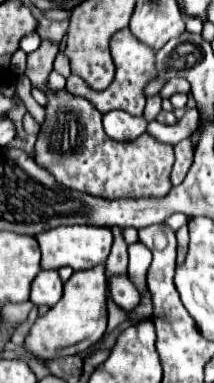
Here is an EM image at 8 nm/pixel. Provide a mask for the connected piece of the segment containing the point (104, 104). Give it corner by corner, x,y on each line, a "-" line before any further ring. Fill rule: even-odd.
130,29
118,31
110,41
110,49
112,49
114,65
116,65
116,77
108,89
104,89
104,91
88,89
86,83
76,75
70,75
66,89
72,95
88,99
100,113
108,113
112,109
122,109
132,115
142,115
142,111
144,111
144,91
142,89
148,81
152,81
156,77
156,71
154,71
154,55
156,53
152,49
148,49
148,45
138,43
136,37
130,37

